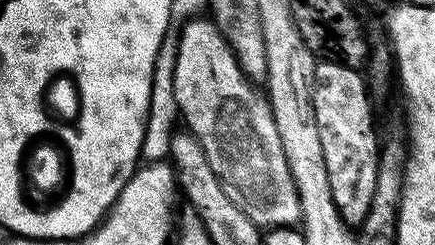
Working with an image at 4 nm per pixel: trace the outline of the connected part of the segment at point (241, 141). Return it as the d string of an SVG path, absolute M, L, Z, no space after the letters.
M204 17L189 20L181 26L177 38L174 89L177 110L186 121L185 126L203 145L211 168L220 183L240 209L262 229L281 227L285 224L284 209L299 210L300 200L293 181L293 173L282 149L276 118L267 94L257 87L241 70L236 55L224 39L215 22Z

